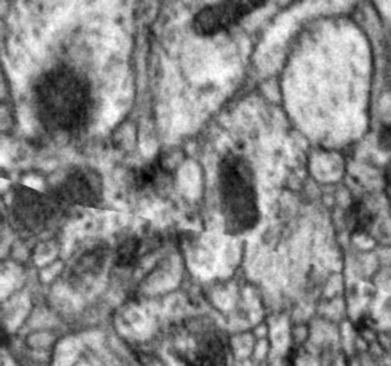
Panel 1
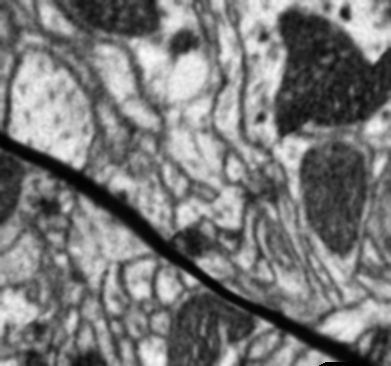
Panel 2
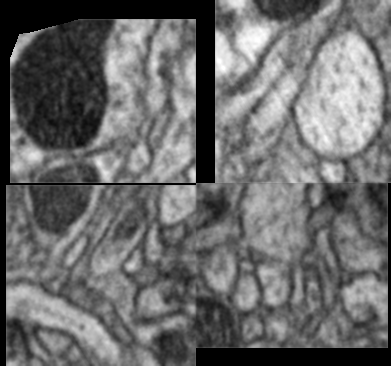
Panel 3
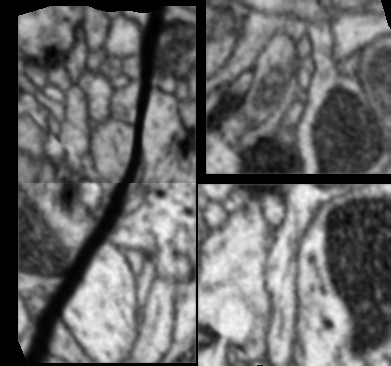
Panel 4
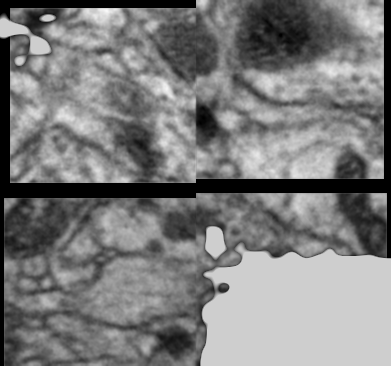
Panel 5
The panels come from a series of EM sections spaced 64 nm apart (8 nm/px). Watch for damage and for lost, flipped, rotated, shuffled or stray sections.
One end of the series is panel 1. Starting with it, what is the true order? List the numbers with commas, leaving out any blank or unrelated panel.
1, 5, 4, 2, 3

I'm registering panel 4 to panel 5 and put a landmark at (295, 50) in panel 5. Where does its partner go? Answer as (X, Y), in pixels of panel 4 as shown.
(353, 267)

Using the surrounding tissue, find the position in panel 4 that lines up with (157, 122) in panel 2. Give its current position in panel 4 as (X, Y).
(202, 272)

